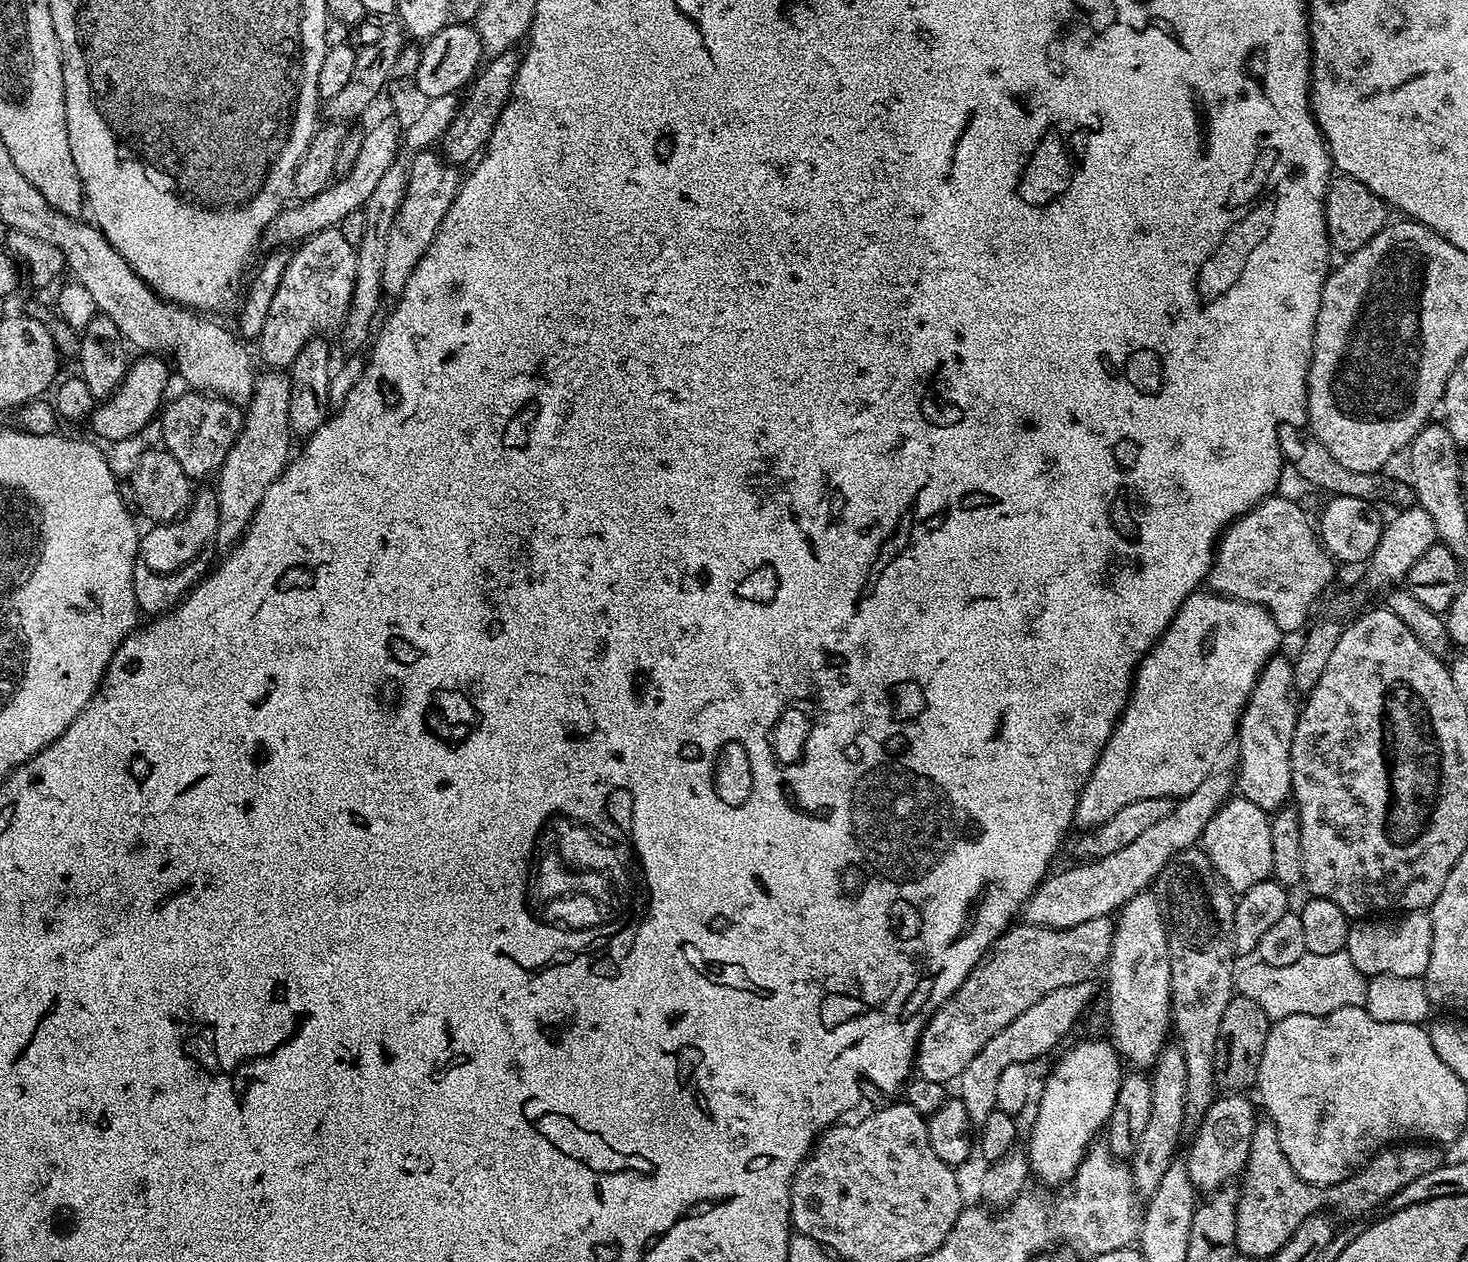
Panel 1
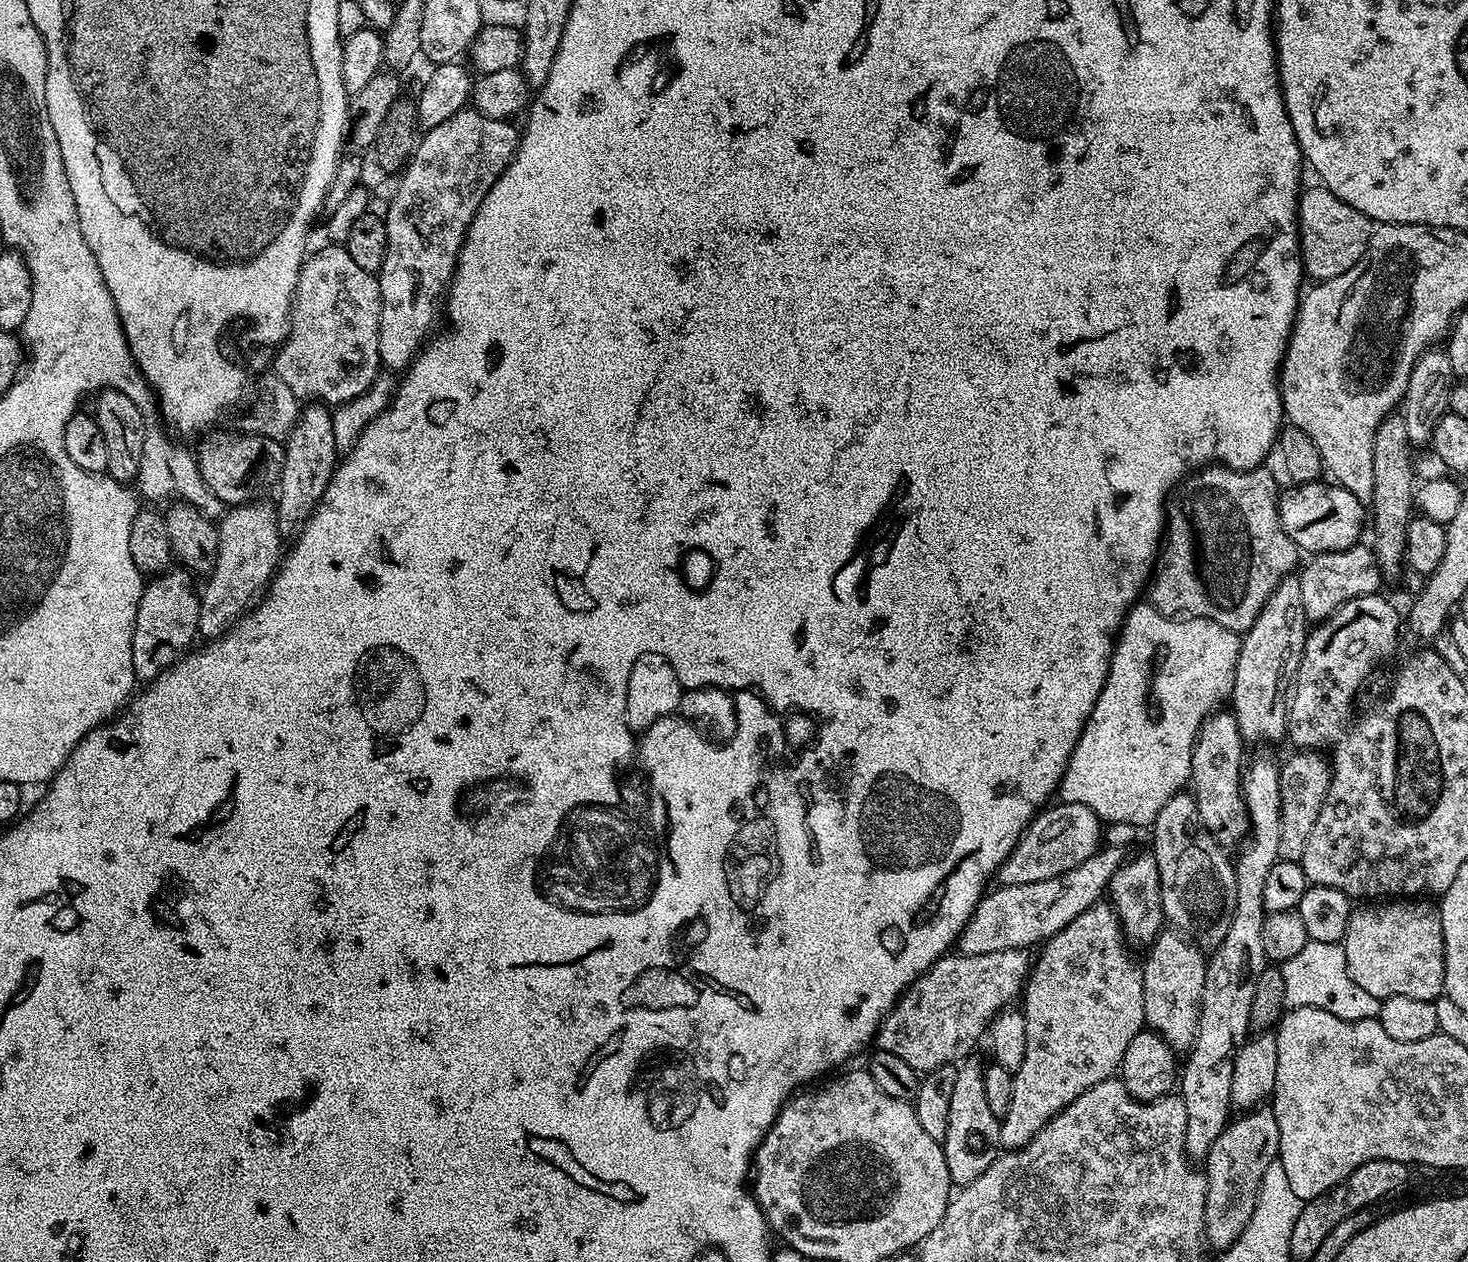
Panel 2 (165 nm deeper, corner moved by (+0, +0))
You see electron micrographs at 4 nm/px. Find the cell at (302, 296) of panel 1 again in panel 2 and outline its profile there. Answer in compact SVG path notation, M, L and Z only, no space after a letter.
M325 243L325 248L320 248L316 253L309 255L305 259L304 265L300 267L298 282L296 283L296 293L292 295L292 314L288 325L288 337L280 346L280 351L276 353L274 361L274 372L282 382L290 386L290 390L300 402L315 402L325 406L337 406L350 402L358 398L367 391L368 387L375 381L375 378L382 371L380 355L378 354L378 330L380 329L380 282L373 273L362 270L362 266L354 263L354 258L350 258L347 247L339 243Z

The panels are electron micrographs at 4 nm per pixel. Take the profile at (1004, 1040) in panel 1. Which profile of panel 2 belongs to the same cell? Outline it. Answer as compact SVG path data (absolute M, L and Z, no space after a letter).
M972 1054L955 1065L954 1091L950 1094L950 1123L942 1141L946 1170L950 1170L953 1185L963 1186L982 1178L989 1166L1001 1155L1000 1120L986 1103L984 1089L985 1065Z

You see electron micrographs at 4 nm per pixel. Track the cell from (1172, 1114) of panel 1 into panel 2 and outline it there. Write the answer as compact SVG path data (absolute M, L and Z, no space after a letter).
M1162 930L1155 942L1147 945L1148 957L1142 960L1144 973L1144 1022L1157 1032L1177 1054L1192 1051L1198 1022L1200 1003L1206 978L1206 956L1187 936L1175 930Z

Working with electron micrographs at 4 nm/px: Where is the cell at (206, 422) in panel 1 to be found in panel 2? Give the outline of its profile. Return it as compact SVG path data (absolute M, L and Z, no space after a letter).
M216 432L213 436L205 435L204 441L200 444L200 449L195 449L194 455L196 463L200 466L200 473L210 486L210 490L225 506L235 506L237 504L246 504L255 501L263 494L267 488L275 489L280 483L280 471L284 465L284 445L279 440L269 440L264 436L241 434L236 432Z

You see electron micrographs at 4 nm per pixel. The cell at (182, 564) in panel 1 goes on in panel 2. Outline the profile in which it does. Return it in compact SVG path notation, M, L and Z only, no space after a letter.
M176 566L145 583L144 593L138 602L138 614L134 618L132 635L132 665L137 681L157 680L167 668L173 668L181 656L193 647L192 639L197 639L200 631L200 597L197 585L195 588L192 580L194 581L193 573Z

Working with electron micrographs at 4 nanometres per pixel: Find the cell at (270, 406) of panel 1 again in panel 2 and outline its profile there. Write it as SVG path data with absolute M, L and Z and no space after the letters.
M249 502L229 507L218 524L218 554L210 575L203 581L198 614L199 635L224 635L245 612L256 607L276 575L282 559L280 527L271 503Z

